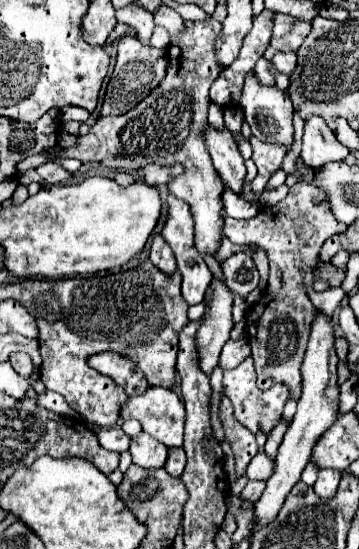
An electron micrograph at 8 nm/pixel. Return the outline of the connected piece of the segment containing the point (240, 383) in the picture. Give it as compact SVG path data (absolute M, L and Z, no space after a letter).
M250 356L238 368L232 368L232 370L224 372L224 388L226 388L228 398L234 404L234 416L236 416L236 420L240 424L244 424L248 430L252 430L254 434L258 430L270 432L272 426L280 420L282 408L284 408L284 404L288 400L288 388L284 388L284 384L274 384L268 390L260 390L258 388L258 384L256 384L256 372L254 372Z

